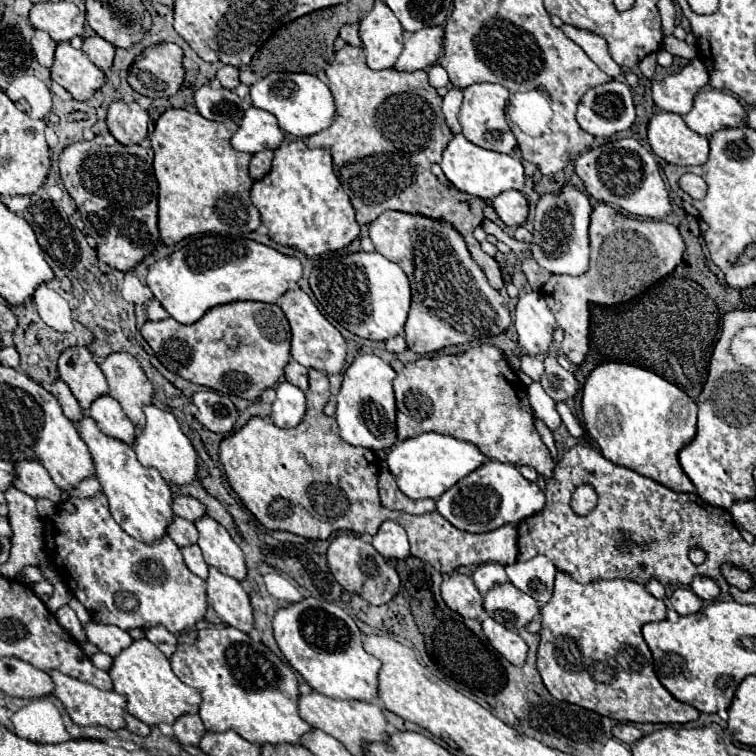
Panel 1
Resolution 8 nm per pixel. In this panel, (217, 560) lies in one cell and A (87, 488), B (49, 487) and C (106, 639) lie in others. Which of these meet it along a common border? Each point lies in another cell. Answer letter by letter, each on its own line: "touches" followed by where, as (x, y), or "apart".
A: apart
B: apart
C: apart

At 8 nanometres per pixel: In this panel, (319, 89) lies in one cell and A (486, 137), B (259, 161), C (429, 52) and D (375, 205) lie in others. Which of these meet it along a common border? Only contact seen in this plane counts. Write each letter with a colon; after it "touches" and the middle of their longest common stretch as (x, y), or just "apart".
A: apart
B: apart
C: apart
D: touches (334, 111)

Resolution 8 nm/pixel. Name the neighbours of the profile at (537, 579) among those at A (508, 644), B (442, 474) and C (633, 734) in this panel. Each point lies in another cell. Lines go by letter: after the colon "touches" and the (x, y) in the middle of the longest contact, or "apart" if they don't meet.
A: apart
B: apart
C: apart

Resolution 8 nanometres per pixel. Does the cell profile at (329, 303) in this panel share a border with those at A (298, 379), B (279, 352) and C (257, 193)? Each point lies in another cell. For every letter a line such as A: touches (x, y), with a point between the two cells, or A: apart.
A: apart
B: apart
C: touches (326, 252)

